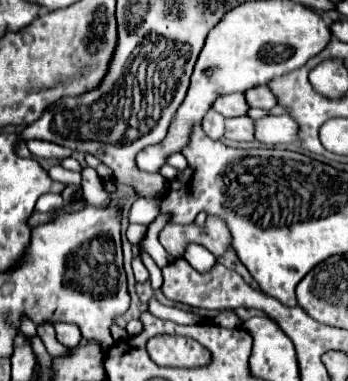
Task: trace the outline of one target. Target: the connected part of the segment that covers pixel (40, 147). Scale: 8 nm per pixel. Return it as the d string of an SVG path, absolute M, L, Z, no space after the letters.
M39 139L27 141L27 149L29 149L35 157L45 157L45 159L51 159L51 157L65 159L65 157L71 155L71 149L61 147L61 145L55 145L55 143L49 143L49 141L39 141Z

